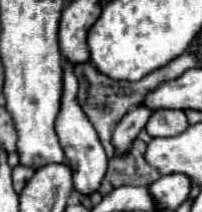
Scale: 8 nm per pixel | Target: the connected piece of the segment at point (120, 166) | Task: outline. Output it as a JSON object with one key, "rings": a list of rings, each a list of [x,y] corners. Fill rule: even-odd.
{"rings":[[[134,141],[134,147],[128,157],[114,157],[108,163],[106,177],[100,185],[100,195],[108,195],[112,189],[122,185],[152,185],[156,179],[160,179],[160,171],[156,167],[148,165],[144,159],[146,143]]]}

